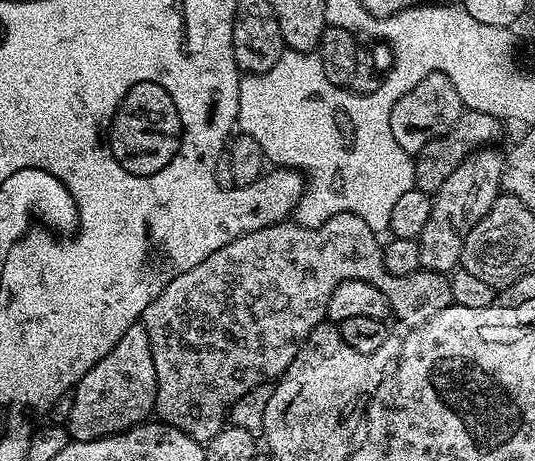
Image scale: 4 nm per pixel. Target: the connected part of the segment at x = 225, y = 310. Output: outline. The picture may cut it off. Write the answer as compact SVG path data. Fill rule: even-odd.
M336 214L315 228L298 226L296 221L286 220L276 222L267 228L259 228L255 232L247 232L243 236L231 240L231 244L223 244L223 248L219 248L219 252L211 252L211 256L207 256L207 260L203 260L203 264L195 264L195 268L191 268L191 272L183 272L183 276L175 276L175 280L171 280L171 284L167 284L167 288L163 288L160 296L151 300L151 304L143 315L143 321L147 328L147 340L151 340L151 360L155 360L157 391L155 392L153 414L160 421L179 428L179 432L191 436L191 440L202 444L211 441L220 430L225 429L229 409L232 408L235 400L239 400L239 396L243 396L243 392L251 392L251 388L259 388L264 382L273 382L281 377L287 364L291 364L291 360L295 360L295 356L301 345L307 340L307 336L311 336L311 332L316 326L320 326L326 321L327 304L331 300L331 292L335 292L335 288L339 288L339 284L343 284L347 280L363 280L367 284L379 288L379 292L383 292L383 296L387 296L387 304L392 317L394 319L397 317L405 325L405 328L427 324L427 320L431 320L431 316L439 316L439 312L443 312L443 308L454 305L448 273L440 270L420 269L407 276L395 276L391 272L387 272L387 268L383 264L383 246L380 241L377 243L377 238L378 235L367 224L367 220L354 214Z

